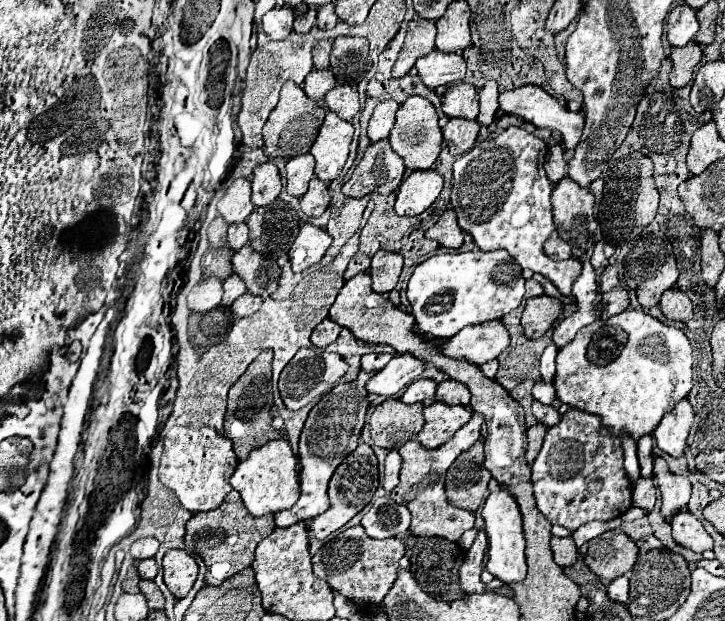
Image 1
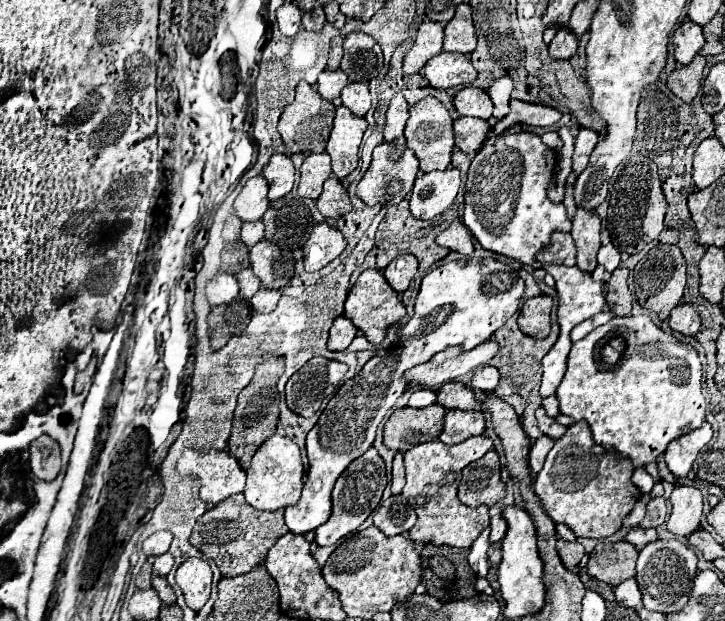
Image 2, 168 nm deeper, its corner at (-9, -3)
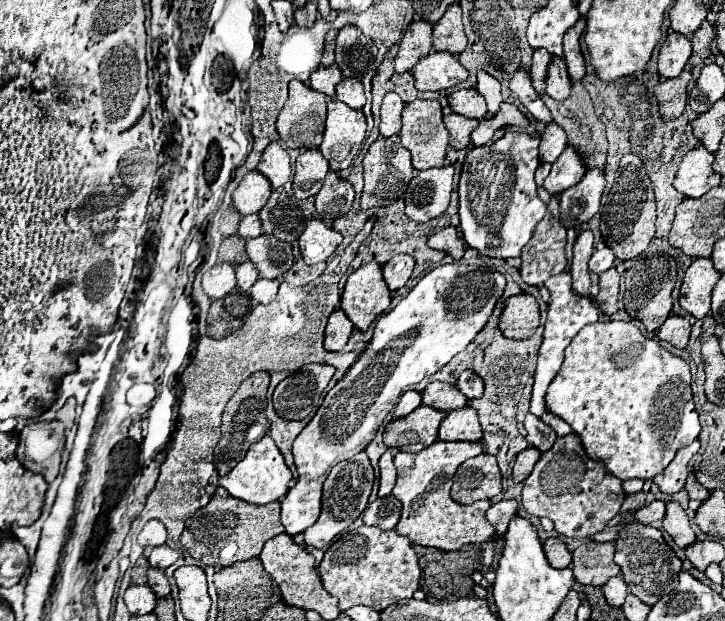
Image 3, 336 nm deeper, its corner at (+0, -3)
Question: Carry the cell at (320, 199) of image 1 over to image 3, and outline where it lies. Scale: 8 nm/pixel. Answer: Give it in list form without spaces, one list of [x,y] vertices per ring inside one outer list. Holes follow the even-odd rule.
[[[329,171],[321,191],[315,195],[315,207],[323,219],[337,219],[349,213],[353,197],[355,197],[355,191],[351,183],[339,177],[335,171]]]

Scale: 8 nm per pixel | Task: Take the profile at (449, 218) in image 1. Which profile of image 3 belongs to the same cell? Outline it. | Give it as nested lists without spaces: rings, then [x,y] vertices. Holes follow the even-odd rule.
[[[449,225],[441,231],[437,231],[435,235],[431,235],[429,237],[429,247],[437,249],[437,251],[445,251],[453,259],[461,259],[463,253],[465,253],[465,243],[463,243],[459,231],[453,225]]]

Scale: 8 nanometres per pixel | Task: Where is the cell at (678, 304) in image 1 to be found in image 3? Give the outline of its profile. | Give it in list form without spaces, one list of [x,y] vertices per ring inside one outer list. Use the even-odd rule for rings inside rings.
[[[669,315],[667,321],[661,325],[661,329],[657,331],[657,337],[661,341],[671,343],[677,349],[685,349],[687,341],[689,341],[689,333],[691,333],[691,325],[685,317]]]

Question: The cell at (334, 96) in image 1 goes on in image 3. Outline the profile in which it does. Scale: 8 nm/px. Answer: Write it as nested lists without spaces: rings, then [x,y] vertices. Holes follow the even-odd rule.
[[[355,77],[351,79],[343,79],[337,85],[337,95],[339,101],[343,101],[345,105],[349,105],[351,109],[361,109],[365,105],[365,93],[363,93],[363,83]]]

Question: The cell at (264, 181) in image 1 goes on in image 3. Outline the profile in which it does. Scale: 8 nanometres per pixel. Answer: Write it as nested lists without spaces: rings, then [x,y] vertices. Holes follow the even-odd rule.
[[[277,141],[267,145],[257,165],[257,171],[263,173],[271,181],[273,189],[283,187],[291,175],[291,161],[289,161],[287,149],[283,149],[283,145]]]

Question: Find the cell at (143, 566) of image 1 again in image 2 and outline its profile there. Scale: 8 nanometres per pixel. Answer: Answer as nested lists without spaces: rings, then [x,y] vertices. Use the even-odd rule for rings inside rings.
[[[170,553],[158,555],[158,557],[154,557],[152,573],[154,573],[154,575],[160,575],[160,577],[166,577],[166,575],[170,573],[172,565],[174,565],[174,559],[172,559],[172,555],[170,555]]]

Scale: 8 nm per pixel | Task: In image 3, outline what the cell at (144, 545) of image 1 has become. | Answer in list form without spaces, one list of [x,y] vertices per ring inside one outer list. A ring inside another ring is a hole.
[[[149,521],[139,533],[137,543],[143,547],[157,547],[157,545],[163,545],[165,539],[167,539],[167,531],[161,525],[161,521]]]

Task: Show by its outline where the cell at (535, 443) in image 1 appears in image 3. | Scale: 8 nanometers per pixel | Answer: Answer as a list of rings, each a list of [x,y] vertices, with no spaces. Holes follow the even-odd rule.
[[[527,447],[525,451],[521,451],[515,459],[515,465],[513,465],[513,473],[511,473],[513,481],[523,483],[531,475],[531,471],[533,471],[535,463],[539,461],[539,457],[541,457],[541,453],[535,447]]]

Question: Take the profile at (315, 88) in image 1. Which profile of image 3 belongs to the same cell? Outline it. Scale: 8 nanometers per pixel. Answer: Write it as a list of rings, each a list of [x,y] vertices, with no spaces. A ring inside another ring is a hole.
[[[333,63],[329,67],[319,67],[317,71],[311,73],[309,77],[309,85],[315,89],[315,91],[321,91],[329,97],[335,97],[335,85],[343,79],[339,67]]]

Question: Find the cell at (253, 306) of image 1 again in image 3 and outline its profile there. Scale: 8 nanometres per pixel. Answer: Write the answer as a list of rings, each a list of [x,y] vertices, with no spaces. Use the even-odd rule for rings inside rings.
[[[259,279],[249,293],[257,303],[271,303],[277,295],[277,289],[279,289],[279,279]]]

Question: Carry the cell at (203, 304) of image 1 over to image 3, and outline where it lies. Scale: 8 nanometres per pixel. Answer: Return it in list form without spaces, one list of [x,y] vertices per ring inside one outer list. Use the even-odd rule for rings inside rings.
[[[217,263],[203,275],[203,289],[211,299],[225,297],[235,285],[235,267],[231,263]]]

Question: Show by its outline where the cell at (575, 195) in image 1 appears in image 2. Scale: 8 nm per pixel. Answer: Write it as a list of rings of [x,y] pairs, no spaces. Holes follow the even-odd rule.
[[[576,207],[572,219],[572,239],[578,249],[578,267],[592,273],[596,267],[596,253],[600,249],[600,217],[596,211]]]

